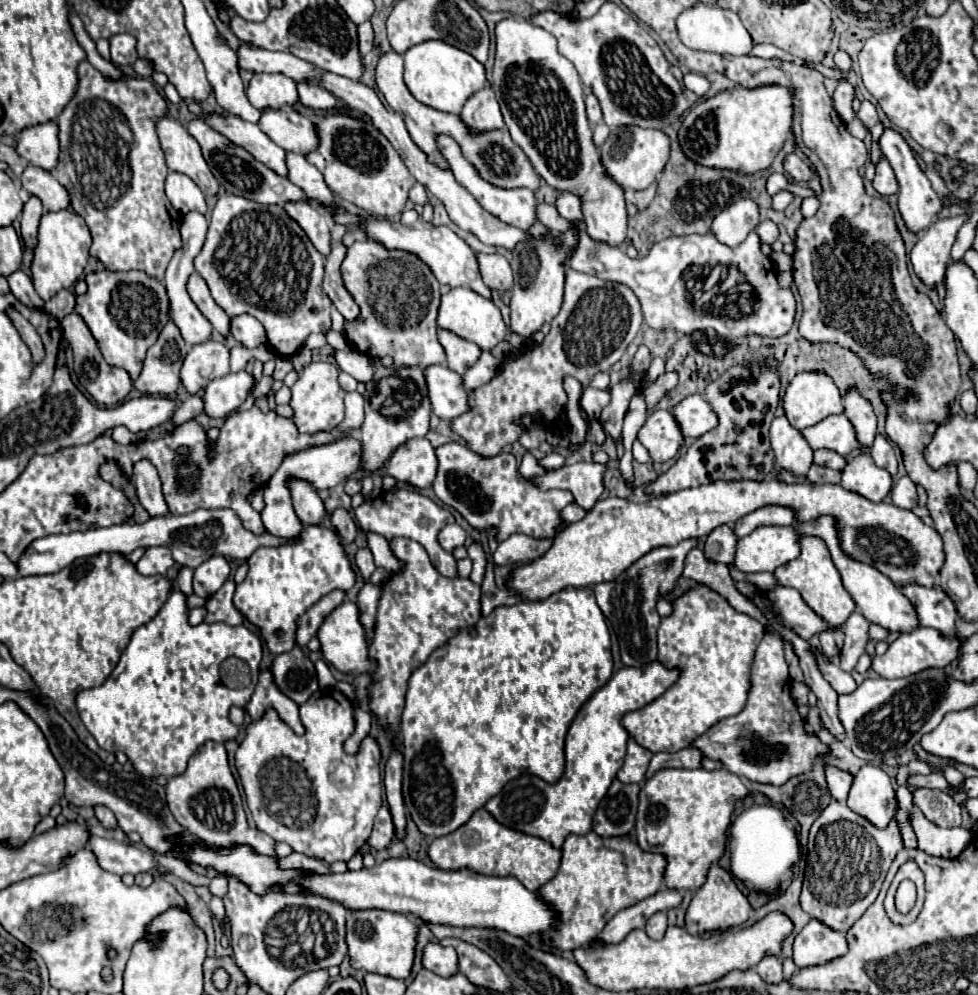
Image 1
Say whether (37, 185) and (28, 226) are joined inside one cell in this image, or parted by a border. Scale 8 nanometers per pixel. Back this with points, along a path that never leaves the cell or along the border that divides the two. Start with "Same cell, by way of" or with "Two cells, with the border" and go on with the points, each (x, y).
Two cells, with the border (30, 195), (36, 196), (36, 199), (39, 199), (40, 203), (43, 203), (45, 210)

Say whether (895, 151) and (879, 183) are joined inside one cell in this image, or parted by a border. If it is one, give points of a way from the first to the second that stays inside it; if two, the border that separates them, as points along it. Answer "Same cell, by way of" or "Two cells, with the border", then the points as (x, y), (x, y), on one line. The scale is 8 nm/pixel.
Two cells, with the border (886, 159), (888, 160), (888, 163), (891, 164), (891, 168), (893, 168), (893, 170), (895, 171), (895, 176), (899, 185), (898, 195)

